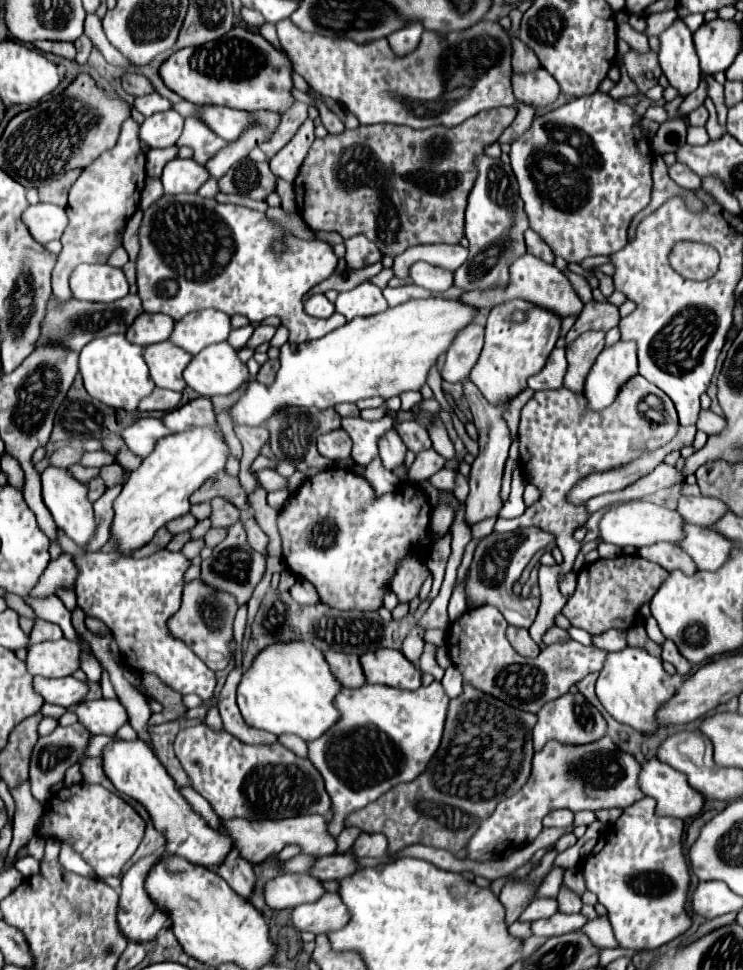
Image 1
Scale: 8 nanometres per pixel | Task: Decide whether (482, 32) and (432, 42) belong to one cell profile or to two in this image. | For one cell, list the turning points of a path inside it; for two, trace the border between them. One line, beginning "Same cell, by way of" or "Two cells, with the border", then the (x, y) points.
Same cell, by way of (456, 41)

